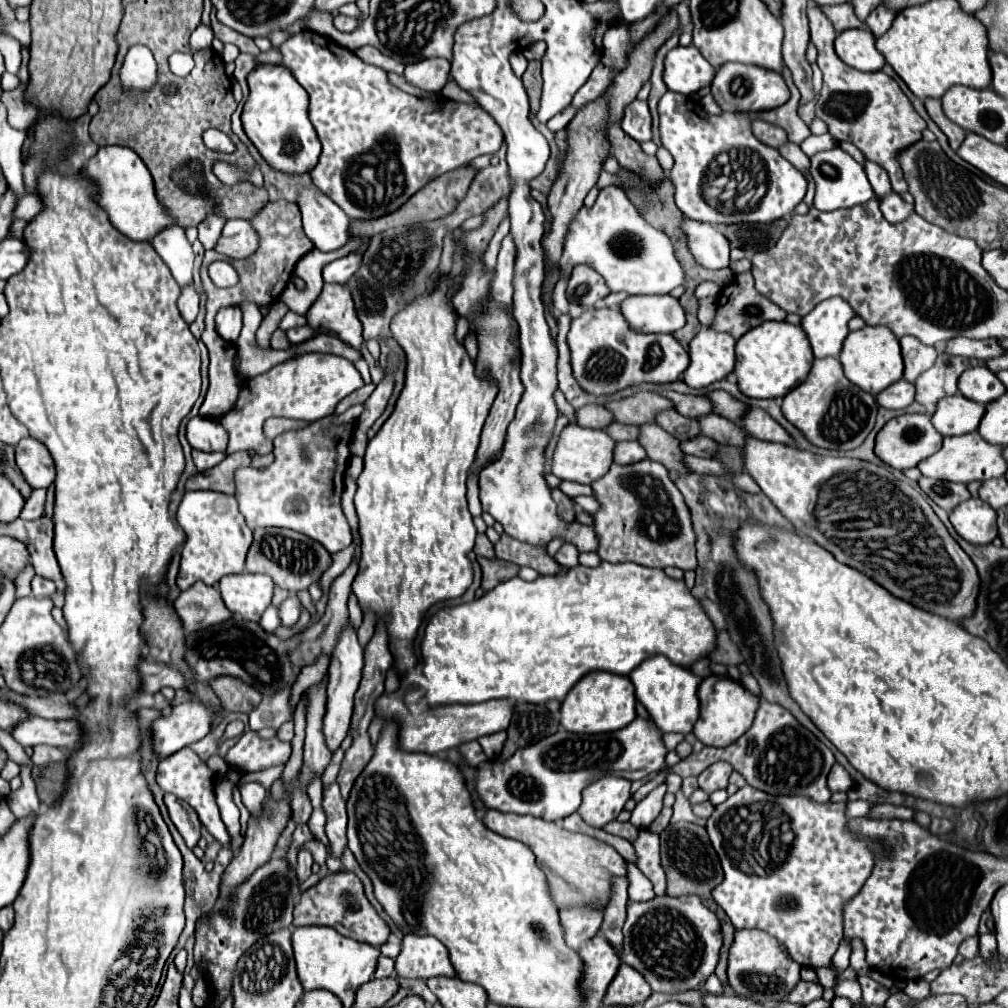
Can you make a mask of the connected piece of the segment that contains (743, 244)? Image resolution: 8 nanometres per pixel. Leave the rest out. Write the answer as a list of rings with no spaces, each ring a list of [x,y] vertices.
[[[781,218],[773,224],[731,224],[721,226],[719,230],[725,234],[725,238],[731,242],[733,248],[743,248],[751,252],[761,252],[777,244],[779,236],[783,234],[783,228],[787,228],[787,220]]]

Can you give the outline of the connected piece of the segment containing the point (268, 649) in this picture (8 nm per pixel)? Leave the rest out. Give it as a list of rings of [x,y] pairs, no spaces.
[[[355,558],[347,570],[333,580],[329,588],[327,610],[313,628],[303,632],[301,636],[293,636],[289,640],[279,640],[273,634],[265,632],[259,624],[249,622],[241,616],[235,616],[227,622],[215,624],[201,632],[187,634],[187,654],[185,660],[195,672],[197,682],[211,682],[219,676],[235,676],[243,682],[251,684],[263,696],[271,696],[271,692],[279,692],[287,686],[293,686],[303,664],[313,664],[321,654],[331,658],[331,648],[335,648],[335,640],[339,640],[339,628],[343,628],[343,620],[349,618],[347,614],[347,600],[351,594],[351,582],[357,574],[359,560]]]

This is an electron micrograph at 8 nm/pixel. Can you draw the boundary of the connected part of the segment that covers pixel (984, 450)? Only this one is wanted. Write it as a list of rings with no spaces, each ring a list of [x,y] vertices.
[[[979,432],[963,434],[963,436],[949,436],[943,440],[943,446],[931,454],[929,458],[921,460],[917,468],[921,470],[923,476],[935,478],[935,480],[947,480],[947,482],[963,482],[969,484],[973,480],[989,480],[989,478],[999,478],[1007,470],[1007,462],[1001,456],[1001,446],[993,446],[985,442]]]

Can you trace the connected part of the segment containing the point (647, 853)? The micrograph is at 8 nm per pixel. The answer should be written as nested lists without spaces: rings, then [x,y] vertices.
[[[639,830],[639,838],[633,842],[637,852],[637,866],[639,870],[653,882],[655,894],[663,896],[667,890],[665,882],[665,870],[661,868],[661,856],[659,856],[659,836],[651,834],[649,830]]]

